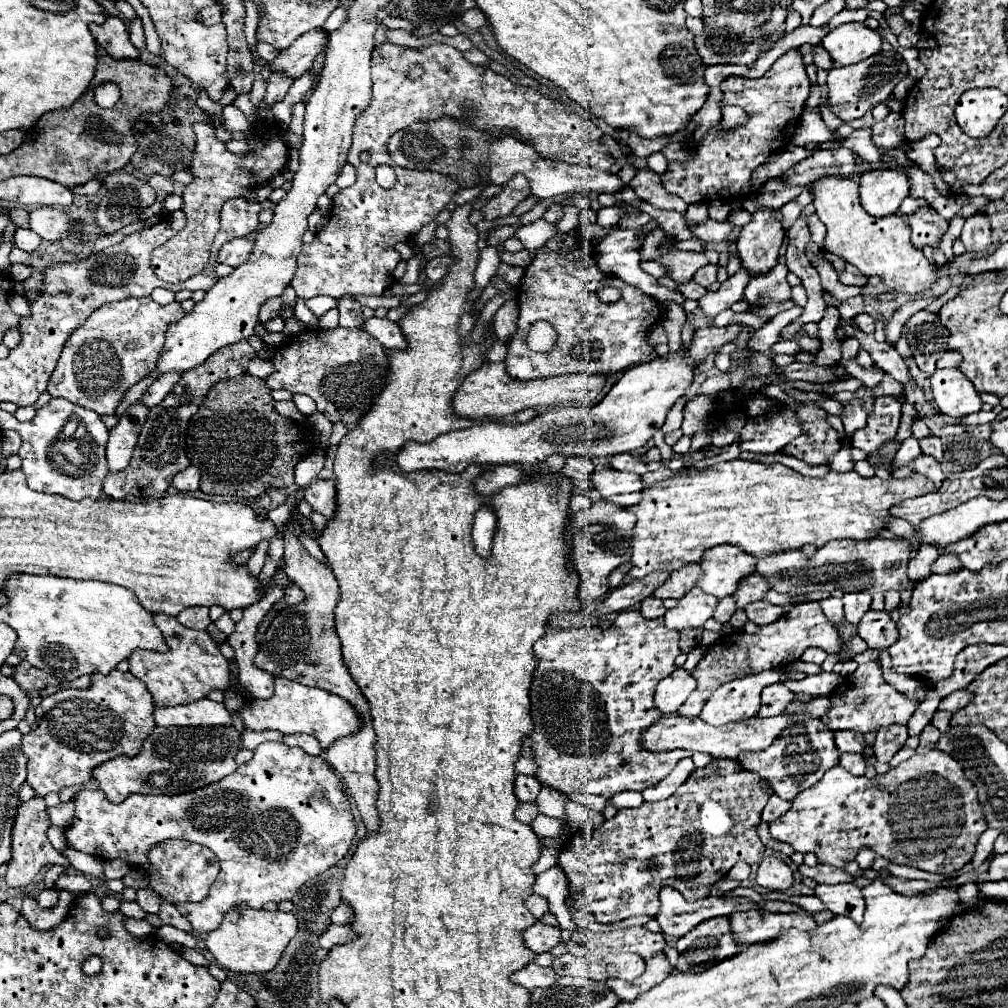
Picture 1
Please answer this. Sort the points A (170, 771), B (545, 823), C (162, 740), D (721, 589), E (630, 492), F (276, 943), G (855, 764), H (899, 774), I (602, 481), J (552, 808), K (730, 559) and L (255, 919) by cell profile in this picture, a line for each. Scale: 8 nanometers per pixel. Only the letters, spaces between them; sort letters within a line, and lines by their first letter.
A C
B
D K
E I
F L
G
H
J

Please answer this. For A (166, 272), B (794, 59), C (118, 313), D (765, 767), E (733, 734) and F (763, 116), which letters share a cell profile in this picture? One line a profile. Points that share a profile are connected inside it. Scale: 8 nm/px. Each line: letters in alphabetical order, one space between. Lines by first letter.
A
B F
C
D
E

